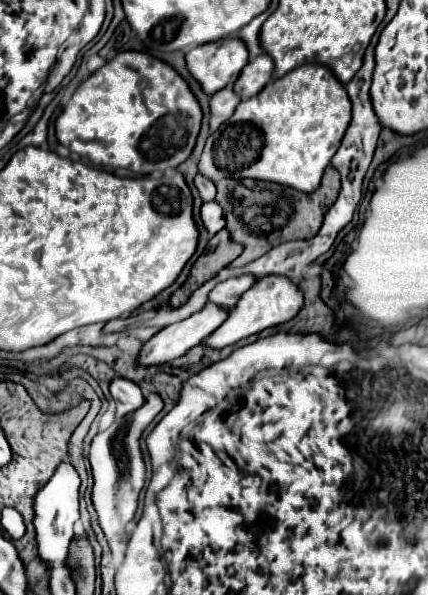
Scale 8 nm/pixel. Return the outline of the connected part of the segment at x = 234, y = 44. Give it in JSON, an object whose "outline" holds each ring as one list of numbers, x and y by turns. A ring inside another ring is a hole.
{"outline":[[224,37,224,39,218,39,216,43,204,43,200,47,190,49,186,53,186,63,188,63,190,73,200,81,202,89,208,95,214,95,216,91,232,85,238,79,240,71,248,63,248,49,238,37]]}

